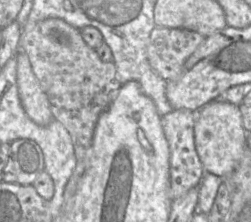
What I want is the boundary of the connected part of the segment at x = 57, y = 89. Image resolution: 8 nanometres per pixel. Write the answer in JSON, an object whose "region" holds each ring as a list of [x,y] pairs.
{"region":[[[60,18],[25,22],[20,50],[28,55],[32,70],[49,99],[54,118],[66,127],[74,145],[77,165],[64,191],[64,201],[67,202],[84,173],[85,158],[93,142],[97,121],[117,96],[122,84],[117,79],[114,62],[102,61],[95,49],[85,43],[80,30]]]}

